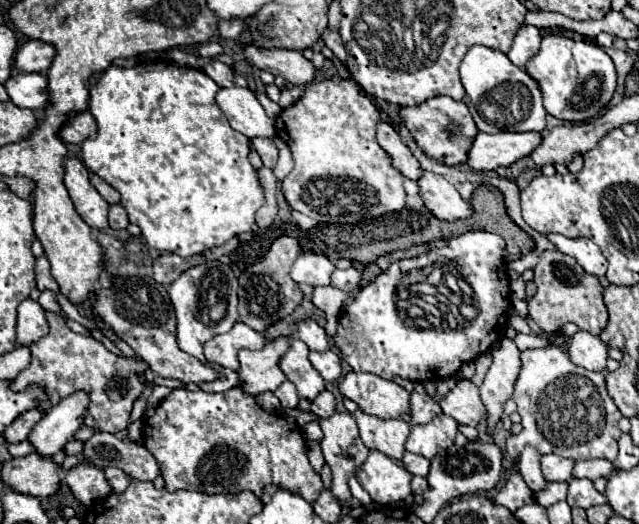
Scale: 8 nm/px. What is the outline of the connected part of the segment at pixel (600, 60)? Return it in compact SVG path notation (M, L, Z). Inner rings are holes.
M549 34L543 38L539 52L527 62L525 68L541 86L545 110L565 122L595 118L609 104L615 92L615 64L607 52L593 42Z

